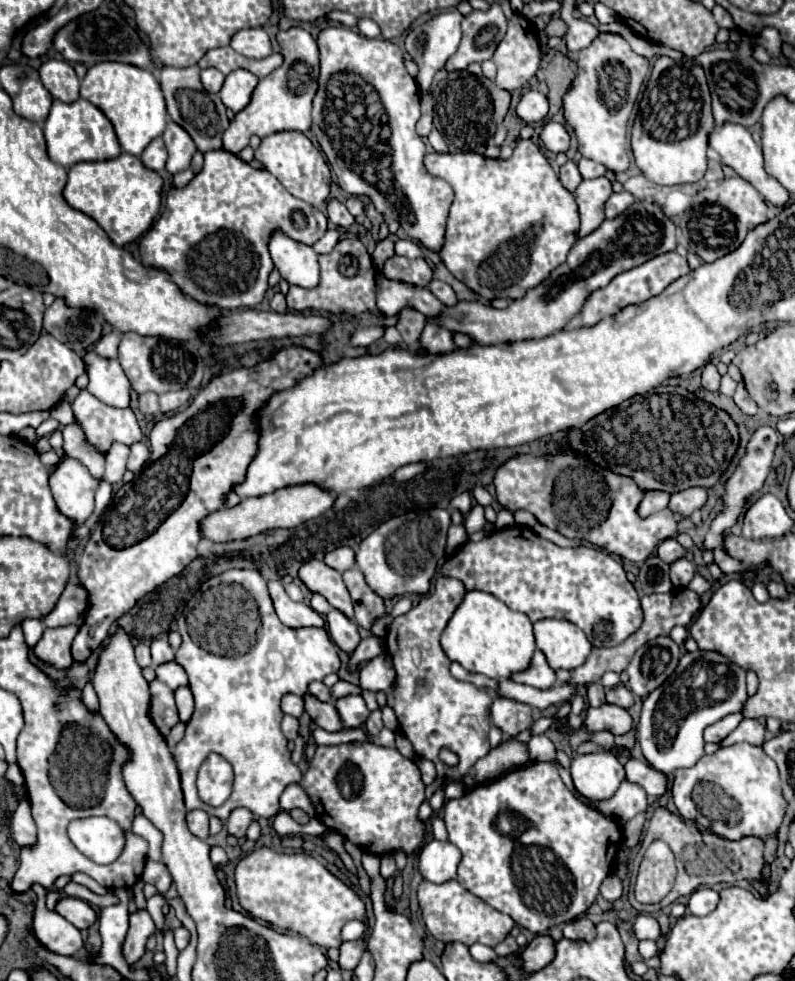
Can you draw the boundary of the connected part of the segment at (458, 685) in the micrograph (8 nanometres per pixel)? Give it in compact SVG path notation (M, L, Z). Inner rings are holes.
M440 575L434 591L412 607L406 615L392 621L386 635L386 651L392 657L396 669L396 683L388 693L388 705L394 709L400 731L414 745L418 757L430 759L436 765L440 777L460 781L472 765L490 751L488 729L490 729L490 705L494 695L488 689L478 689L474 683L458 681L450 673L450 659L440 647L440 633L448 619L460 605L466 587L454 577ZM440 749L450 749L458 755L458 765L448 767L440 761Z

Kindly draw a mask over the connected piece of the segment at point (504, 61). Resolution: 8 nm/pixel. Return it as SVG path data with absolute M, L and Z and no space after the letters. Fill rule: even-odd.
M514 13L508 21L508 33L498 43L492 61L498 67L496 85L506 91L522 89L540 67L540 41L532 23Z

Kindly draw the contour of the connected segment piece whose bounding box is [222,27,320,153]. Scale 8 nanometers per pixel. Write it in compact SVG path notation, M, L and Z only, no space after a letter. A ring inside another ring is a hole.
M292 27L288 31L278 31L278 43L282 45L284 63L274 69L270 75L260 79L256 85L250 103L246 109L238 111L230 121L230 127L224 131L224 149L230 153L242 151L252 135L268 137L278 131L306 131L310 129L312 117L312 97L318 87L318 45L314 37L302 27Z

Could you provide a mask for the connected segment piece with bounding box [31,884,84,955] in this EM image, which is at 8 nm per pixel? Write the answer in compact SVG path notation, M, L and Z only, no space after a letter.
M34 884L31 889L36 892L36 913L34 913L34 933L38 941L58 955L74 955L84 947L80 931L66 921L56 911L46 909L46 896L48 890L39 884Z

